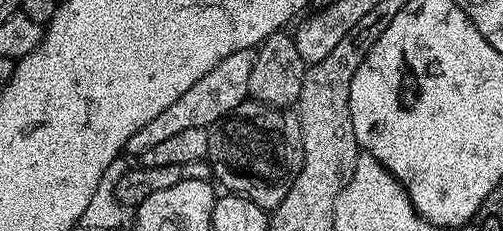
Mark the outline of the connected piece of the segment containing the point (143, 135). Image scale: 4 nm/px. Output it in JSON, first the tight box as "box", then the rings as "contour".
{"box":[125,51,255,157],"contour":[[[240,51],[231,53],[231,57],[223,57],[223,61],[219,61],[219,65],[215,65],[215,69],[211,69],[211,73],[199,77],[199,81],[195,81],[195,85],[191,85],[191,89],[187,89],[187,93],[183,93],[183,97],[178,97],[174,103],[167,105],[167,109],[163,109],[163,113],[159,113],[159,117],[147,121],[147,125],[143,125],[143,129],[136,131],[131,137],[131,141],[127,141],[125,151],[133,154],[133,157],[139,157],[143,153],[147,153],[147,149],[161,144],[162,141],[180,131],[200,127],[209,129],[220,123],[226,115],[231,114],[238,105],[250,98],[251,69],[255,69],[253,51]]]}

